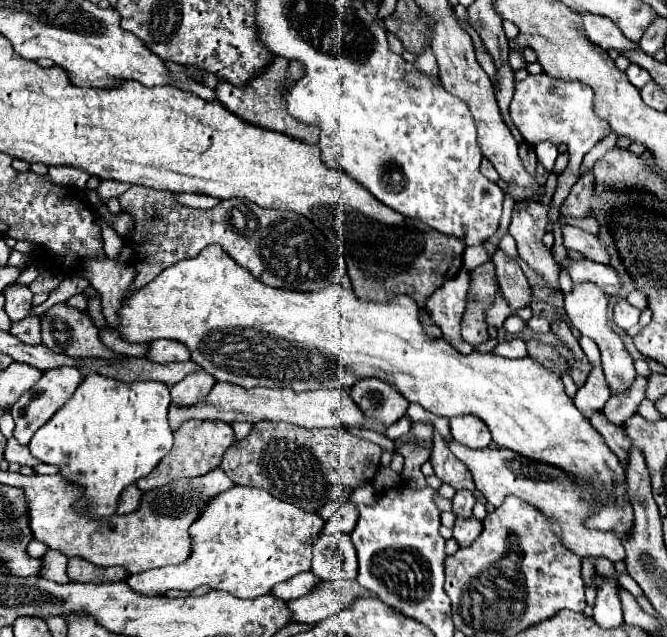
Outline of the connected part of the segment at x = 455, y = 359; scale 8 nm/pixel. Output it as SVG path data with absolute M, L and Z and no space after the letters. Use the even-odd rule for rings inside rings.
M208 245L198 257L166 267L154 281L132 291L118 309L118 317L120 323L116 331L124 341L150 343L156 339L176 339L188 347L192 361L202 365L202 369L214 375L216 381L228 381L240 387L290 387L296 393L302 393L322 387L352 387L362 377L378 377L394 383L408 401L420 403L434 415L448 419L466 413L480 415L500 447L512 449L530 459L558 465L578 475L578 483L608 487L612 505L590 515L586 527L616 531L620 537L628 535L632 527L632 507L616 507L612 493L614 483L624 479L624 467L604 443L602 435L598 435L566 395L562 379L530 357L506 359L478 351L462 355L444 339L430 339L420 325L418 305L406 295L394 297L390 303L368 303L340 285L314 293L272 289L254 279L250 271L238 267L220 245Z

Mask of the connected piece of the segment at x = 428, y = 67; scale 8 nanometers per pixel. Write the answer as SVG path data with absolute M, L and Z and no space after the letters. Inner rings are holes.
M430 45L424 47L422 55L418 56L414 65L416 65L416 67L422 67L422 73L424 73L424 75L428 75L428 73L434 75L434 71L438 71L438 64Z

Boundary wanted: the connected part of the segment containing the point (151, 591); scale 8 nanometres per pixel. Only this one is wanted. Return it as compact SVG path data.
M236 485L230 491L224 491L222 495L218 495L218 499L214 499L214 503L206 507L200 519L192 523L190 535L194 539L194 551L190 559L186 559L186 563L160 567L160 569L148 569L144 573L130 575L126 583L134 591L144 595L162 595L168 589L192 591L200 585L208 585L210 589L222 589L240 599L254 599L254 597L270 593L276 583L282 583L294 577L296 573L310 571L312 545L318 539L322 527L324 527L324 519L318 513L310 513L296 507L294 503L280 501L264 489Z

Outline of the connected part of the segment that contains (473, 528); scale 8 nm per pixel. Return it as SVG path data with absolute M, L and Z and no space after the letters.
M456 517L456 525L452 531L454 531L454 539L460 543L460 547L468 547L480 535L482 521L476 517L466 517L466 519Z

